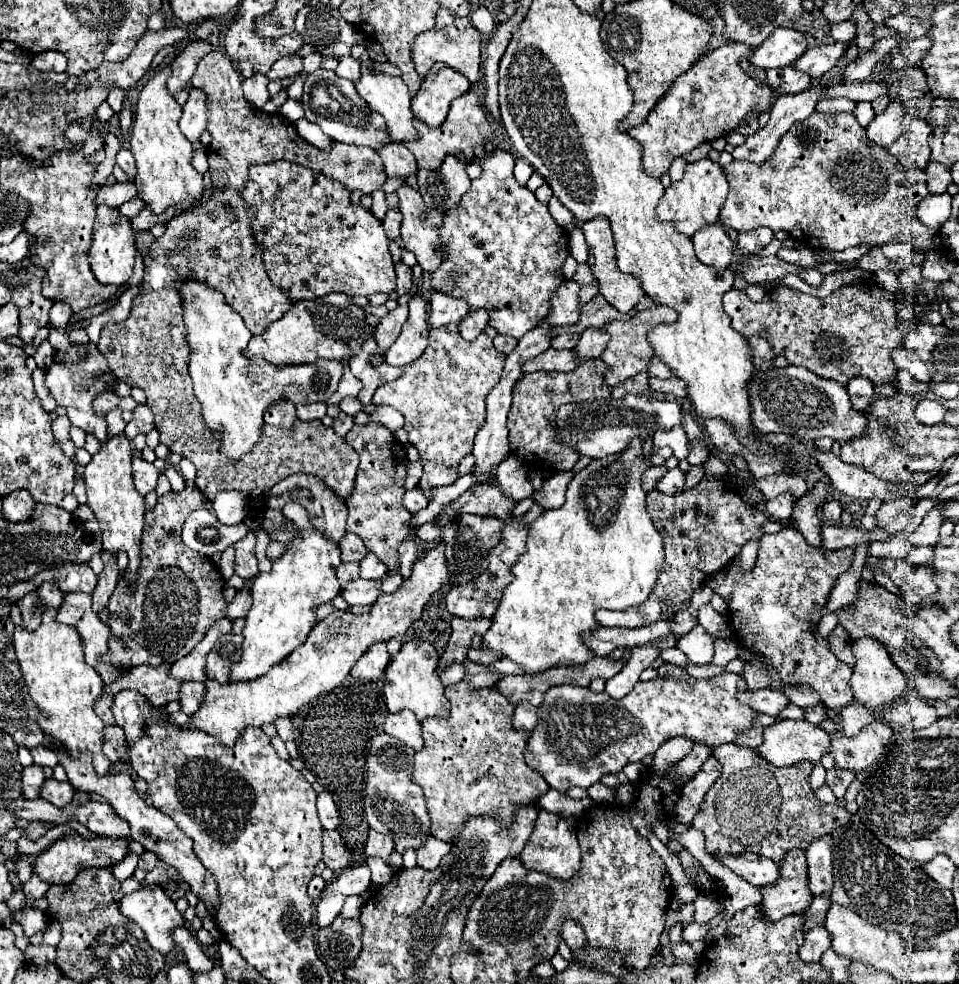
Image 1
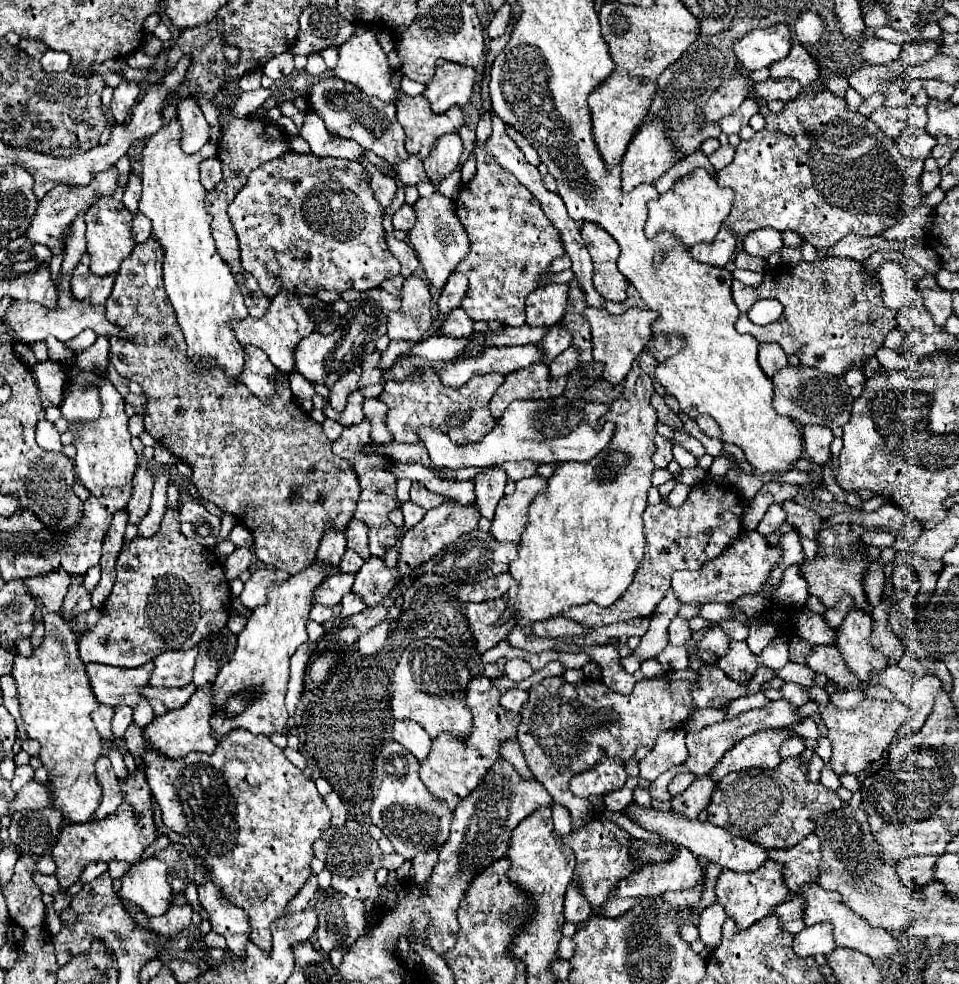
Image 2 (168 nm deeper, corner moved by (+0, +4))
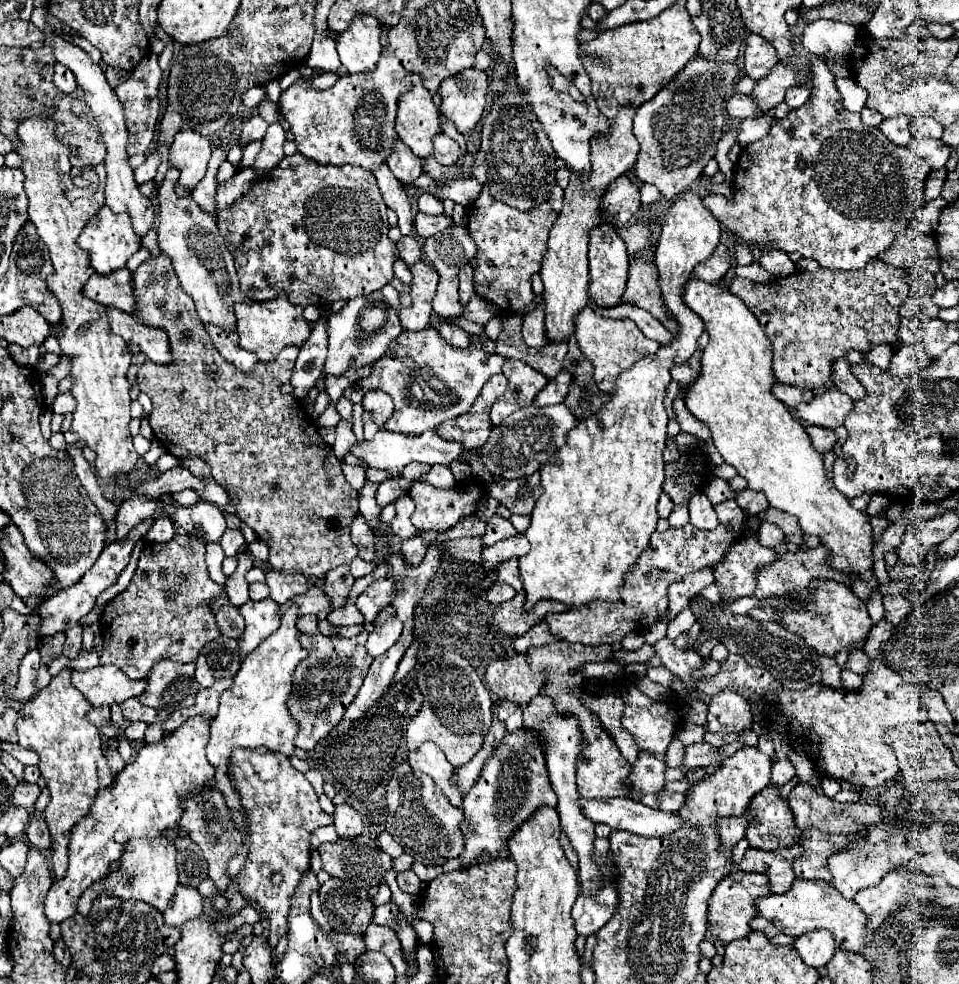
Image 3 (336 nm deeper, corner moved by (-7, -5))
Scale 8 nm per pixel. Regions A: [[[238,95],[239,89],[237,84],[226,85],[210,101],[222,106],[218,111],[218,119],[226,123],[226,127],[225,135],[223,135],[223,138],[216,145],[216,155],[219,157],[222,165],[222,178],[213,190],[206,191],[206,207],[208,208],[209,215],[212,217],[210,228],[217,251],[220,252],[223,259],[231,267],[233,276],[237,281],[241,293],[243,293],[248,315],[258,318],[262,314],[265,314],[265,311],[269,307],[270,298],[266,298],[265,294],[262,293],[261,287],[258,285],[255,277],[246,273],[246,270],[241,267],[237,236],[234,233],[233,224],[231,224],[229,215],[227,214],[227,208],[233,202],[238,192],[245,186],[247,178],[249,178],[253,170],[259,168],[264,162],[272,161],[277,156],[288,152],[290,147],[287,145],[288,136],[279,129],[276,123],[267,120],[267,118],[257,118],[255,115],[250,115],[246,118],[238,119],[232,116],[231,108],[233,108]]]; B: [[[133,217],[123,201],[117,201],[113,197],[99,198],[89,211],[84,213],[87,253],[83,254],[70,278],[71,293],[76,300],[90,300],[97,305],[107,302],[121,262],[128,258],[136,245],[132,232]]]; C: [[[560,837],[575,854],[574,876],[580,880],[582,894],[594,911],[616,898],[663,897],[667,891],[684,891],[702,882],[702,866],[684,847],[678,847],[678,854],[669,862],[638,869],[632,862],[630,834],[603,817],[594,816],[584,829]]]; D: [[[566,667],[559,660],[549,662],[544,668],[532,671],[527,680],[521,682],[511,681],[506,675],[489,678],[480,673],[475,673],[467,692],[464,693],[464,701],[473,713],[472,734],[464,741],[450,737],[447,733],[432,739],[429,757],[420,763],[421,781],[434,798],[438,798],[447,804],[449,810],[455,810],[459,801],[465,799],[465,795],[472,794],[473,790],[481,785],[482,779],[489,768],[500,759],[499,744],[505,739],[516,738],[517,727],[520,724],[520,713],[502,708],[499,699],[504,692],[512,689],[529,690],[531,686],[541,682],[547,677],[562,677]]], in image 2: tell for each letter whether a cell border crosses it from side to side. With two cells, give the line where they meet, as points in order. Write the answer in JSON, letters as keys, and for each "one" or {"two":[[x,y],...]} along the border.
{"A":"one","B":{"two":[[87,253],[89,257],[88,268],[93,273],[96,275],[115,273]]},"C":{"two":[[637,868],[616,884],[612,891],[616,897]]},"D":"one"}

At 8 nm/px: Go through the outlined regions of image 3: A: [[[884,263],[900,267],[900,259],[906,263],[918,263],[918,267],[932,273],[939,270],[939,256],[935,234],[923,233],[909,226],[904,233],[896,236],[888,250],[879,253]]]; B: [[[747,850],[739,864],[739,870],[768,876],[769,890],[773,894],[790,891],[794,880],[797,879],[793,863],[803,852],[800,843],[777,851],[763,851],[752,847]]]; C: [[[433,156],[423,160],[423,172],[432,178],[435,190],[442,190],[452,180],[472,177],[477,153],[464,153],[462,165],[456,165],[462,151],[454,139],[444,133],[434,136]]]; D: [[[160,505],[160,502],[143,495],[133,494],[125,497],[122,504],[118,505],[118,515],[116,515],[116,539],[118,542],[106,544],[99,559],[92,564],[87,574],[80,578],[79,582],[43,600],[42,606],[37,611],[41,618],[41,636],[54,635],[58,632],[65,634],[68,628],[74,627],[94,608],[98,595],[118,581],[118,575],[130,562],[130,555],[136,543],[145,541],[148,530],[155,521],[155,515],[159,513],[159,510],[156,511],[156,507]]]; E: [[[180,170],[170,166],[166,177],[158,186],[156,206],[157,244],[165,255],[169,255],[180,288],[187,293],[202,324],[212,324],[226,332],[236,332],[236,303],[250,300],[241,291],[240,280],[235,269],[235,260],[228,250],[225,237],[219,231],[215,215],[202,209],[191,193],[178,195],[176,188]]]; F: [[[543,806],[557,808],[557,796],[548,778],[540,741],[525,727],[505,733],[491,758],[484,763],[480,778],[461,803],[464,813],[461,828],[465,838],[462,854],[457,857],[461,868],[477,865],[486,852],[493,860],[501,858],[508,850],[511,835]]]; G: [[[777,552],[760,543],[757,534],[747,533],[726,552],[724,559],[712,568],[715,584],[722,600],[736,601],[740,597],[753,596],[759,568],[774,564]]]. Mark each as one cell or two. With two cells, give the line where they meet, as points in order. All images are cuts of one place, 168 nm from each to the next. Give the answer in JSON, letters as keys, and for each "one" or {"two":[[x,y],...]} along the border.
{"A":"one","B":"one","C":{"two":[[433,155],[441,164],[455,164]]},"D":{"two":[[153,517],[146,517],[138,522],[118,542]]},"E":"one","F":"one","G":"one"}

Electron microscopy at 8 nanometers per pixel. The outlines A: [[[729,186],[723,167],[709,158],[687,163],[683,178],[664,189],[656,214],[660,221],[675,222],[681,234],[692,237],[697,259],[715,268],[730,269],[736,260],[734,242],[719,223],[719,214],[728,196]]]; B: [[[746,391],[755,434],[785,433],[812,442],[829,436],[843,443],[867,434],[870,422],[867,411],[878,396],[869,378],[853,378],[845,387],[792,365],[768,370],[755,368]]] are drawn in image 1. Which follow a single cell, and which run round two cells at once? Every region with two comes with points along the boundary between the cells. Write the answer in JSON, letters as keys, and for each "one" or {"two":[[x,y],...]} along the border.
{"A":{"two":[[718,221],[706,223],[692,237]]},"B":{"two":[[846,387],[849,404],[855,409],[866,412]]}}

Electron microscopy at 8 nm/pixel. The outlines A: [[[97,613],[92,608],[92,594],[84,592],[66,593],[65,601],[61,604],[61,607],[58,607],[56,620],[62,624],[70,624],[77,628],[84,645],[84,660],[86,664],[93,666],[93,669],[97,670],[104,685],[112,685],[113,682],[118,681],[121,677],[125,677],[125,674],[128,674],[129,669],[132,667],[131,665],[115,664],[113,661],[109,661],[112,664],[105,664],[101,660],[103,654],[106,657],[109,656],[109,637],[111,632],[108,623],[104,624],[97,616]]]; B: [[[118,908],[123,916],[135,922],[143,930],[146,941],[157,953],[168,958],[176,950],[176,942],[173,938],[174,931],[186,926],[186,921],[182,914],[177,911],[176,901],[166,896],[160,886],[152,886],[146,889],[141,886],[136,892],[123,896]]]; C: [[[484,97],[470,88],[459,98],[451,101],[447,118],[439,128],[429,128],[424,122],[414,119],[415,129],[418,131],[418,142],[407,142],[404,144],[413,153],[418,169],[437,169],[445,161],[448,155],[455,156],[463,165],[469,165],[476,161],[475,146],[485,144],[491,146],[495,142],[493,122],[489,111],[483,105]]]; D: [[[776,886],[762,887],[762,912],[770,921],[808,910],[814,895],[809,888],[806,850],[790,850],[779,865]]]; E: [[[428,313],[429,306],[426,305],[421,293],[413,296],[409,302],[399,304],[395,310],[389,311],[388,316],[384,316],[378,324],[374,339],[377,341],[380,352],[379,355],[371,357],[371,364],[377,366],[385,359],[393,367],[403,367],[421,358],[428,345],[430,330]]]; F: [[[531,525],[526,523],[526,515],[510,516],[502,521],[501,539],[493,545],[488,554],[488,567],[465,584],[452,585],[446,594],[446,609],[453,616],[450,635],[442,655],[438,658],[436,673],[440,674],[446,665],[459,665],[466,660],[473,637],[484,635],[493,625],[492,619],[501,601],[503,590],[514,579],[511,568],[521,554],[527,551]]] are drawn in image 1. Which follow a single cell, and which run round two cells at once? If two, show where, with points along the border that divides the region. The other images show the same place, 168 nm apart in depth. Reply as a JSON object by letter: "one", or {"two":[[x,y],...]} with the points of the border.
{"A":"one","B":"one","C":"one","D":"one","E":{"two":[[407,302],[408,315],[391,345],[384,352],[384,358]]},"F":{"two":[[453,617],[484,617],[491,619]]}}

